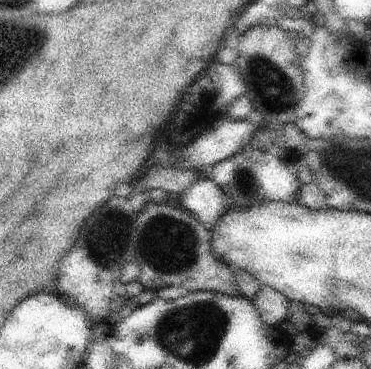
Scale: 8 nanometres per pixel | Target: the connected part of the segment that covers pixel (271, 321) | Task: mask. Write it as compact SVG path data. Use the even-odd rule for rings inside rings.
M261 284L252 301L260 318L270 326L278 327L288 318L288 299L269 285Z

